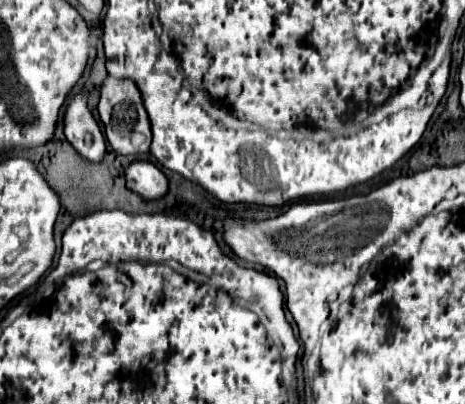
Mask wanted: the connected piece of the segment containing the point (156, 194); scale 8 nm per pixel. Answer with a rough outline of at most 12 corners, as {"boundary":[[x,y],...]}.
{"boundary":[[151,162],[125,168],[127,188],[145,200],[169,190],[165,174]]}

